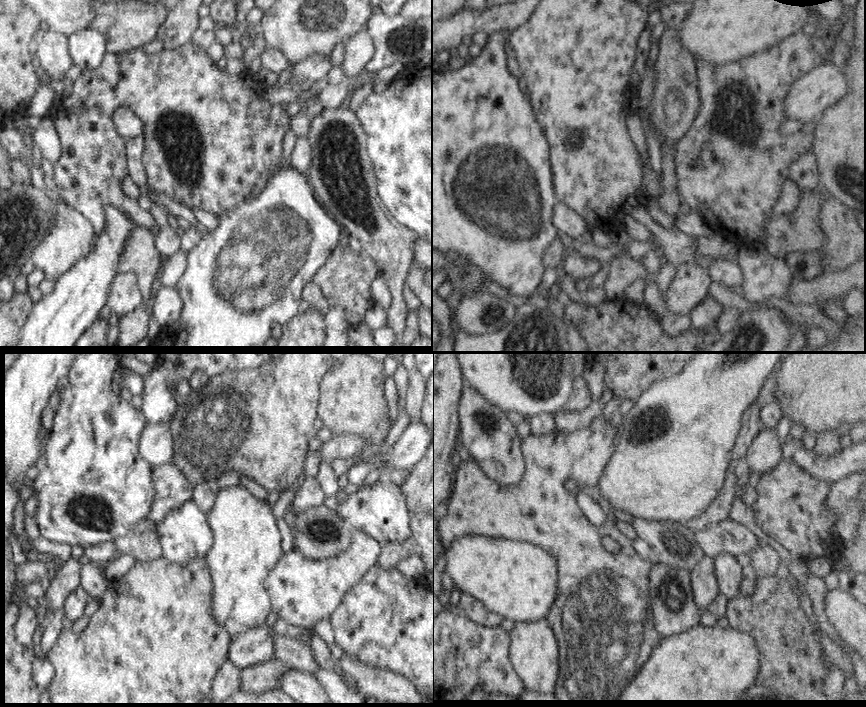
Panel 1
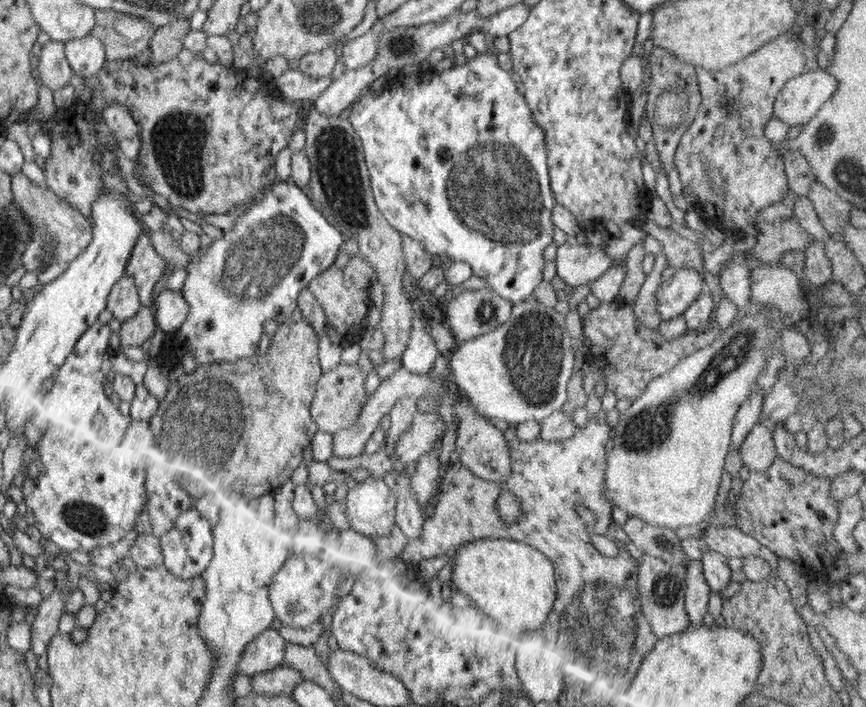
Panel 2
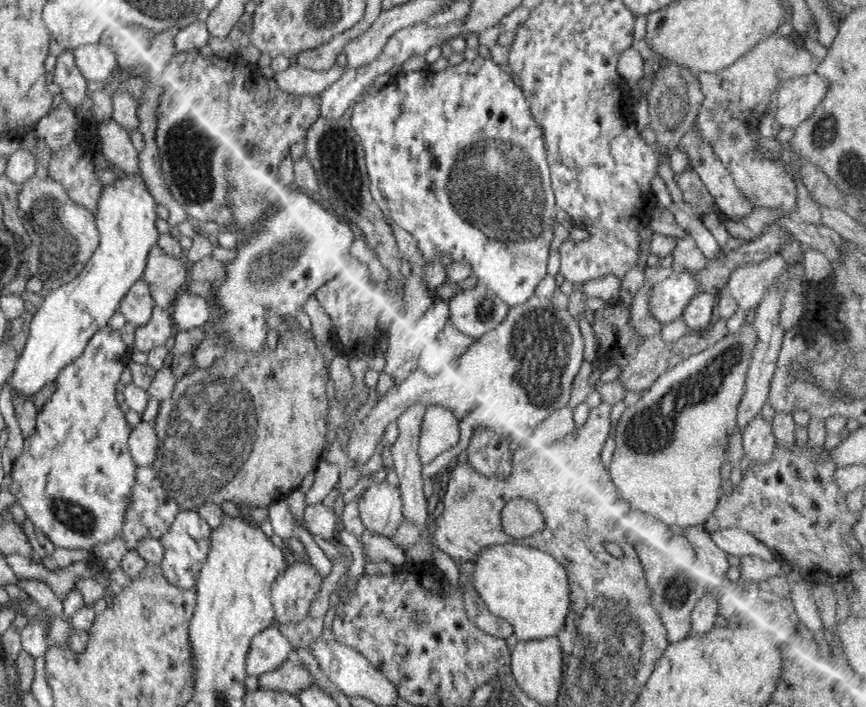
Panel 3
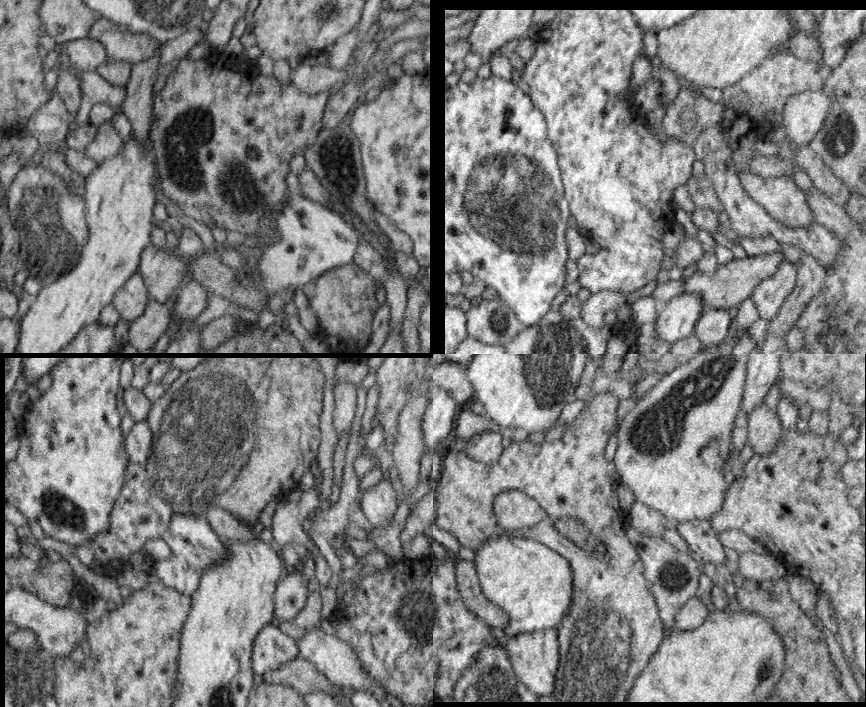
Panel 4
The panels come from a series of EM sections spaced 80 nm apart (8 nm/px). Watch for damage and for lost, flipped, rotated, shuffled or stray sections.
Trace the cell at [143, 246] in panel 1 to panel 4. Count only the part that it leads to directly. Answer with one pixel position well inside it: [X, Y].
[162, 271]

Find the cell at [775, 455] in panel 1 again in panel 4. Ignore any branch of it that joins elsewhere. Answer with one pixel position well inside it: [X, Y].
[764, 429]

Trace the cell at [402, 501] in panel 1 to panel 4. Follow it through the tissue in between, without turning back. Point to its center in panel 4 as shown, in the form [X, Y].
[379, 504]

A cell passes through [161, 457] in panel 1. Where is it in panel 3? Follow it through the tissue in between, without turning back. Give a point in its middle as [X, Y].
[144, 446]

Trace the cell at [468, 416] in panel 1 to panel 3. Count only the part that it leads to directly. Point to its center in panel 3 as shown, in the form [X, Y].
[490, 456]

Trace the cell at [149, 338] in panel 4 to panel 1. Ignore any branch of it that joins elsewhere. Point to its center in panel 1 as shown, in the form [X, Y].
[132, 328]

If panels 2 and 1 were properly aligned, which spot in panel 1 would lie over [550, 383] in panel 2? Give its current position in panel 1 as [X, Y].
[557, 378]

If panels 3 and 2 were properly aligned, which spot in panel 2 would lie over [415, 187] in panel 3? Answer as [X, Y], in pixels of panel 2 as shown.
[413, 189]

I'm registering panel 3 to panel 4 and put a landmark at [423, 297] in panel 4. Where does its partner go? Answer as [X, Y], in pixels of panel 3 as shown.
[423, 294]

